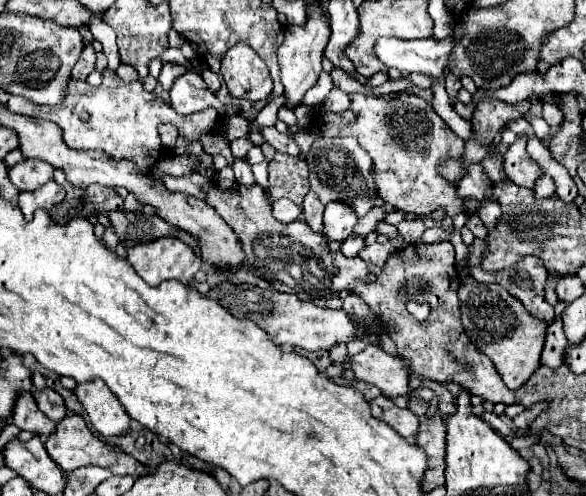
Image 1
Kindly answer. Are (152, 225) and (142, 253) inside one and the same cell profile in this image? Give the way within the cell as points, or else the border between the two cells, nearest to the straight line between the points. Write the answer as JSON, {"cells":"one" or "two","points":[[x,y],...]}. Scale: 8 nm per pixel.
{"cells":"two","points":[[127,249],[137,244],[158,240],[159,238],[171,237],[181,239],[192,249],[197,250]]}

